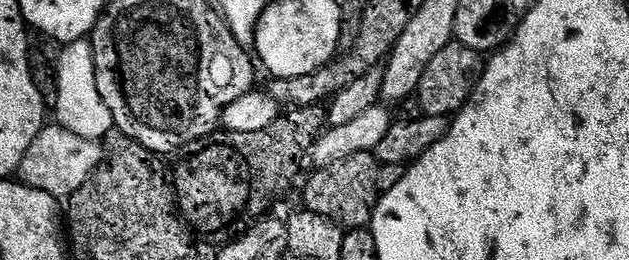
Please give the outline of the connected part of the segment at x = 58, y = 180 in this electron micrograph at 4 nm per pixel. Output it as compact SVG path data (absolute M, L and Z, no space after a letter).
M49 124L39 130L33 142L29 144L17 172L27 186L49 192L55 198L63 200L84 183L98 166L99 160L100 149L96 143L85 141L58 124Z

